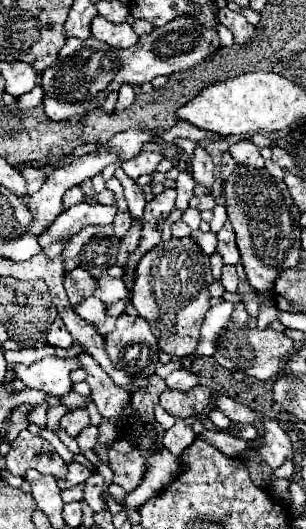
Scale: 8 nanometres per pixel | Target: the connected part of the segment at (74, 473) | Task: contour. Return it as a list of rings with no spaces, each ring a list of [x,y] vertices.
[[[70,462],[70,464],[68,464],[68,476],[66,476],[66,478],[60,478],[60,480],[58,480],[58,486],[60,486],[60,490],[78,486],[78,484],[82,484],[90,474],[92,474],[92,472],[90,472],[86,466],[82,466],[82,464],[78,464],[78,462]]]

